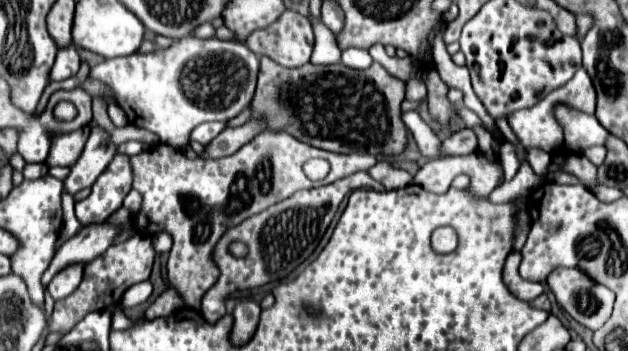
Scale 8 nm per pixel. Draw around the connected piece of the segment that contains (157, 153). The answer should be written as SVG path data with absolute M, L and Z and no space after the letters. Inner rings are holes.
M260 132L256 138L252 138L248 144L244 144L236 154L228 156L228 158L218 158L218 160L188 160L182 150L160 144L154 146L150 150L144 150L136 156L130 156L130 164L132 164L132 172L134 172L134 182L132 188L140 192L142 196L142 206L138 210L138 214L134 216L134 224L138 232L146 232L148 236L158 234L158 232L168 232L174 238L174 248L170 250L170 258L168 258L168 282L170 286L174 286L174 290L178 292L178 296L184 300L184 304L188 308L198 310L200 308L200 300L204 296L204 292L208 288L212 288L216 284L216 280L220 278L220 268L216 266L216 262L212 260L212 252L216 242L220 240L220 236L228 230L234 228L238 224L242 224L242 220L260 214L262 210L274 206L276 202L282 202L286 198L290 198L294 192L310 188L310 186L320 186L320 184L330 184L334 180L346 178L354 172L360 170L370 170L376 164L376 156L372 154L336 154L336 152L326 152L314 146L308 146L296 138L292 138L286 132ZM310 158L326 158L330 162L330 172L324 180L312 182L310 178L306 178L302 166L306 164L306 160ZM142 216L154 224L156 228L142 228Z

